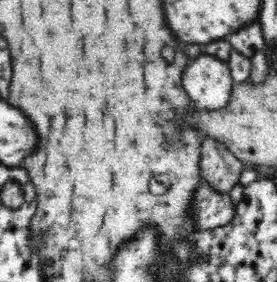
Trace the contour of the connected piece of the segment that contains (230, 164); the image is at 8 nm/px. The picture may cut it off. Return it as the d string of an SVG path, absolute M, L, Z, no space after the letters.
M203 137L199 152L199 178L217 193L228 194L246 168L223 144Z

